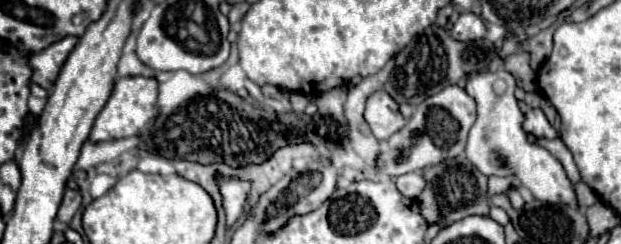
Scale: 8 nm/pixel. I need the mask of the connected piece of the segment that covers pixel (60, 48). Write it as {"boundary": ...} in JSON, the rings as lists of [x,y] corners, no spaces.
{"boundary":[[[68,36],[60,42],[54,42],[46,50],[32,54],[30,56],[30,66],[34,70],[32,82],[36,82],[38,86],[42,86],[44,90],[50,92],[54,88],[58,74],[60,74],[60,68],[64,66],[68,54],[74,50],[76,44],[78,44],[78,38]]]}

